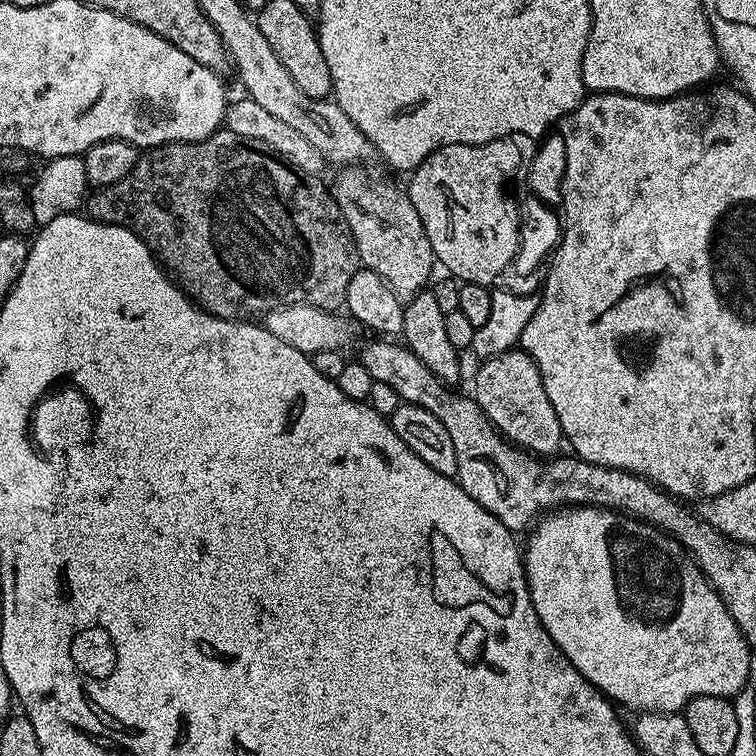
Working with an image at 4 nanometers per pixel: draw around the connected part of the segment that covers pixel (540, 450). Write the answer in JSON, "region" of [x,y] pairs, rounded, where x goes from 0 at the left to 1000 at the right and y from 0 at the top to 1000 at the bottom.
{"region":[[[679,463],[642,476],[634,484],[630,509],[622,519],[646,557],[673,587],[716,606],[734,604],[742,597],[746,570],[741,567],[733,537],[728,537],[728,526],[722,526],[714,491],[702,471],[692,463]]]}

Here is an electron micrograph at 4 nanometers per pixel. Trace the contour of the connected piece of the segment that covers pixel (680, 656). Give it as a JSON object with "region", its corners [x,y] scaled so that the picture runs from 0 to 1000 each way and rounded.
{"region":[[[746,669],[739,675],[726,676],[724,680],[716,681],[710,687],[706,697],[697,705],[698,725],[692,726],[690,739],[693,742],[693,758],[698,766],[698,779],[701,780],[701,791],[706,796],[706,807],[712,812],[712,817],[717,823],[717,828],[728,839],[728,844],[733,844],[733,849],[743,860],[743,865],[749,865],[749,870],[762,882],[763,886],[780,901],[783,906],[792,910],[806,926],[816,933],[827,931],[831,937],[841,937],[847,942],[893,942],[898,943],[909,934],[918,923],[925,921],[956,921],[959,923],[971,923],[983,910],[991,909],[992,905],[992,876],[996,873],[996,864],[992,861],[989,851],[984,840],[976,833],[976,828],[971,823],[971,817],[966,812],[963,803],[955,796],[951,786],[942,779],[940,770],[931,763],[931,757],[922,749],[919,741],[910,734],[910,729],[899,721],[899,718],[881,704],[874,704],[862,693],[854,692],[852,688],[844,688],[839,683],[829,681],[824,677],[817,677],[807,672],[784,672],[782,669]]]}

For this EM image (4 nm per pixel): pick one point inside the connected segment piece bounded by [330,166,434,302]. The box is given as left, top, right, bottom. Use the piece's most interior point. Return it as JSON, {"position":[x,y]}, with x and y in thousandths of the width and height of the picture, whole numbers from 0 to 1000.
{"position":[516,317]}

